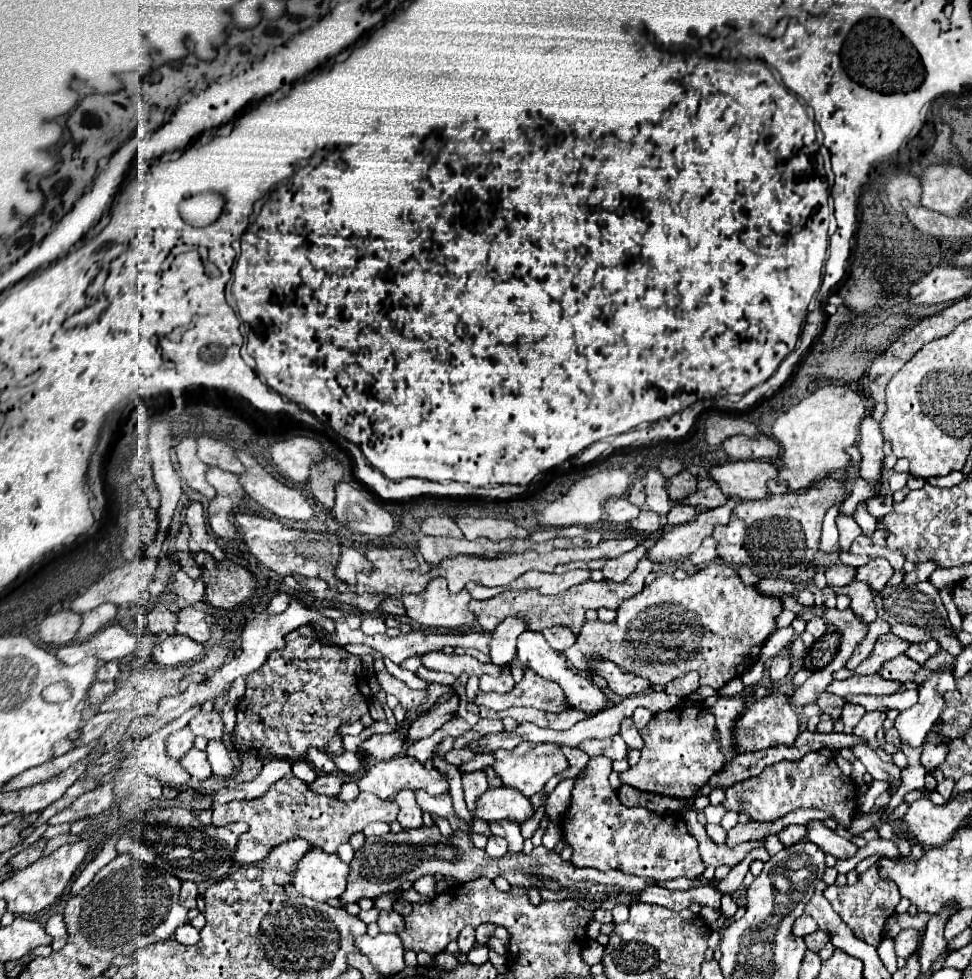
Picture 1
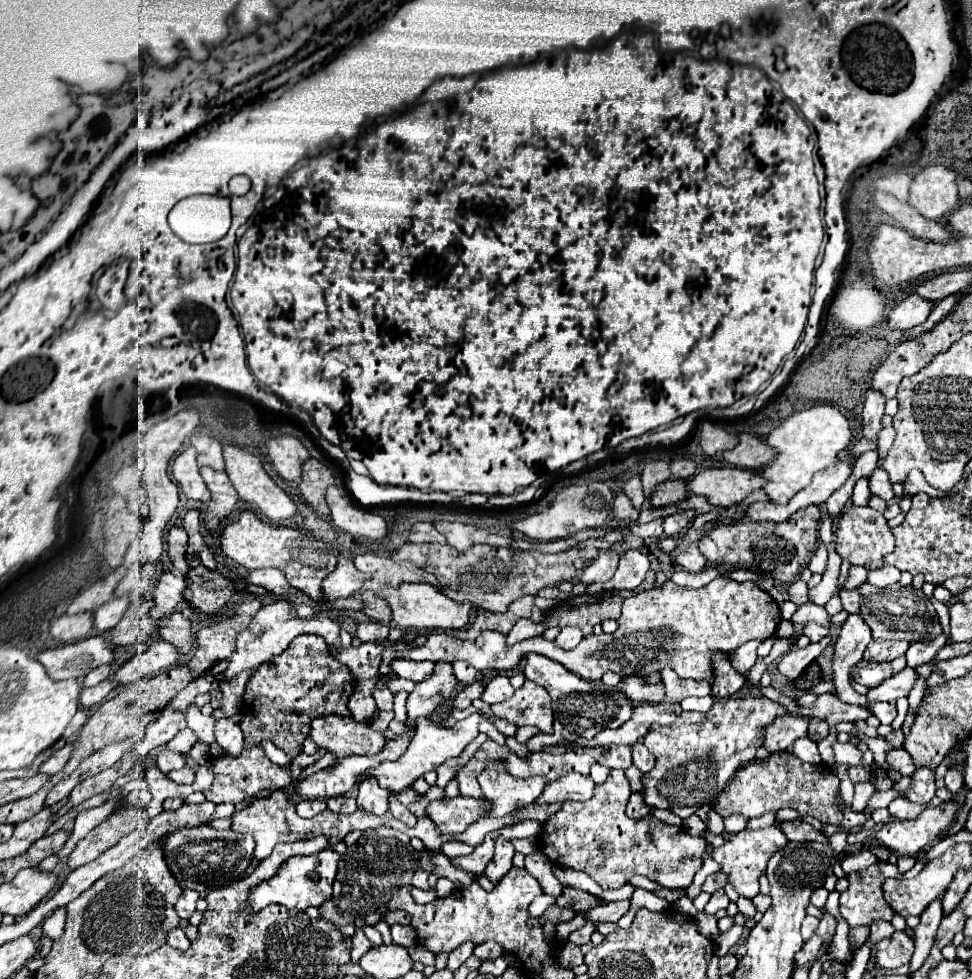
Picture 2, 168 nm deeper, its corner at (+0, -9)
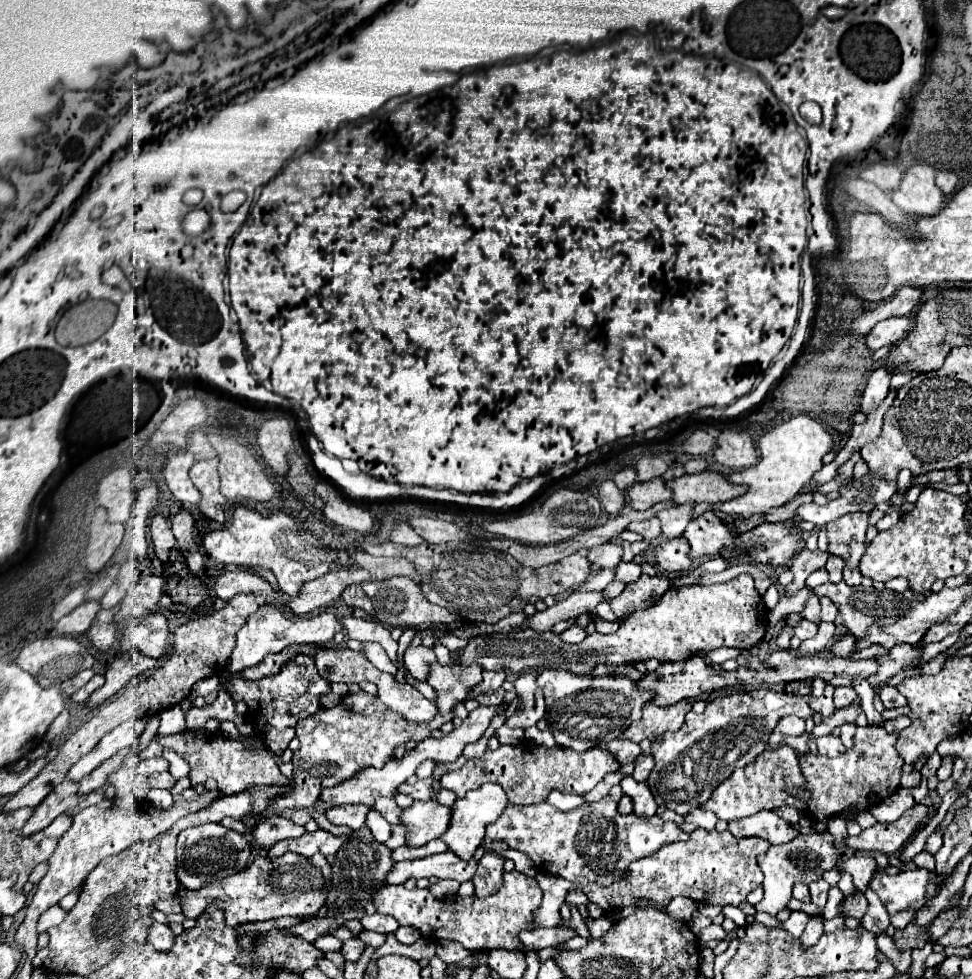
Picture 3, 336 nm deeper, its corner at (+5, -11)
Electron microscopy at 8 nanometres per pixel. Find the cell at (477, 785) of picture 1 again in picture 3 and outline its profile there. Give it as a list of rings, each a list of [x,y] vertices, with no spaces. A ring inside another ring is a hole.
[[[522,743],[522,745],[500,745],[496,751],[488,749],[480,759],[470,759],[466,761],[464,767],[442,775],[440,785],[444,789],[454,791],[456,797],[462,799],[470,789],[478,789],[484,783],[498,783],[504,787],[510,803],[530,805],[530,803],[546,801],[552,789],[558,789],[560,793],[584,795],[592,791],[604,779],[606,773],[618,769],[620,769],[618,759],[610,751],[600,747],[594,747],[586,753],[576,753],[564,747],[546,749],[536,743],[532,743],[530,749],[528,743]]]

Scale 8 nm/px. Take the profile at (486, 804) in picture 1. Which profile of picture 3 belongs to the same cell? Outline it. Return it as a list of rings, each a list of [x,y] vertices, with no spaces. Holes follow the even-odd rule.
[[[414,801],[402,811],[402,825],[406,825],[406,845],[420,847],[430,839],[438,839],[450,823],[450,807],[436,801]]]

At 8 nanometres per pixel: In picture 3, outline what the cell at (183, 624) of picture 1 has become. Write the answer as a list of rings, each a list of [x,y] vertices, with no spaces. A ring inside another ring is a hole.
[[[152,613],[144,619],[134,619],[122,629],[122,653],[142,653],[146,657],[160,659],[170,645],[168,619],[160,613]]]

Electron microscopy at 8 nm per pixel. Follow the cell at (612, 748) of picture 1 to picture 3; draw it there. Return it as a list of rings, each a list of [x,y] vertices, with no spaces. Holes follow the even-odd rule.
[[[620,739],[610,741],[608,749],[618,755],[620,763],[630,763],[630,761],[634,761],[634,757],[638,757],[642,753],[638,743],[634,743],[634,741],[620,741]]]

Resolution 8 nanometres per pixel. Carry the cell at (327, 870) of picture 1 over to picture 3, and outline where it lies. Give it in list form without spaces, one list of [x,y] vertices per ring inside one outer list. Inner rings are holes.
[[[284,853],[278,859],[256,857],[246,869],[232,877],[210,881],[202,889],[178,889],[182,913],[186,919],[196,919],[206,913],[208,905],[224,911],[228,927],[238,927],[250,921],[268,921],[286,915],[318,913],[330,889],[330,863],[322,855],[298,857],[298,853]]]

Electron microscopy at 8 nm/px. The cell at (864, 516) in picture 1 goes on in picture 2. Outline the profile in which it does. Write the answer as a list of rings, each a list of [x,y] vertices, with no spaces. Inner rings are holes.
[[[863,477],[857,481],[857,485],[853,489],[851,503],[853,503],[853,507],[865,507],[869,497],[871,497],[871,491],[869,491],[868,477]]]

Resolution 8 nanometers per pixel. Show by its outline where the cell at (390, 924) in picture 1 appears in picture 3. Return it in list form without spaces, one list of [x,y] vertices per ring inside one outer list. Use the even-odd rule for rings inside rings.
[[[400,927],[400,929],[396,931],[396,937],[398,937],[400,943],[412,945],[412,943],[416,943],[418,939],[422,939],[422,933],[418,933],[418,929],[414,929],[414,927]]]

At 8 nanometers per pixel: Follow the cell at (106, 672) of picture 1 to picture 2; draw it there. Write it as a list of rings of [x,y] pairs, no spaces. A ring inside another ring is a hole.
[[[101,665],[101,667],[93,669],[93,671],[85,677],[83,685],[85,685],[85,687],[93,687],[93,685],[97,685],[97,683],[109,679],[109,677],[111,677],[111,665]]]

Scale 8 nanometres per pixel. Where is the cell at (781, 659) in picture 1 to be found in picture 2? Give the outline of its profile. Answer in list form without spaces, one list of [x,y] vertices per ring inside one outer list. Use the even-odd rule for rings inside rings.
[[[827,635],[825,639],[821,639],[819,643],[809,643],[805,649],[797,649],[793,647],[787,655],[783,655],[779,659],[779,665],[777,665],[777,671],[787,677],[787,679],[797,679],[801,675],[801,671],[819,657],[819,653],[829,645],[831,637]]]

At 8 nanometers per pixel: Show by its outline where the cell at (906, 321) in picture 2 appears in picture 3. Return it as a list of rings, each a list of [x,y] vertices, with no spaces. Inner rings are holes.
[[[892,317],[882,323],[878,323],[868,335],[866,335],[866,347],[874,353],[884,345],[894,345],[896,341],[904,339],[908,333],[910,319],[908,317]]]

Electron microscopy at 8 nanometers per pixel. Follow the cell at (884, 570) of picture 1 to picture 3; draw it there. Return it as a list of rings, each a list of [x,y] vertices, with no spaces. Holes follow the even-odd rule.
[[[820,597],[820,621],[834,621],[836,613],[836,605],[828,597]]]

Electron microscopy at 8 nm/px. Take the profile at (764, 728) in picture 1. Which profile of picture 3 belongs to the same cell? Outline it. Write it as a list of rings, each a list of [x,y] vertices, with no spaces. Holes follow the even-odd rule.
[[[782,717],[782,721],[776,725],[776,729],[774,729],[774,733],[770,735],[770,743],[768,743],[768,747],[770,749],[776,749],[778,747],[778,743],[784,739],[784,737],[788,737],[788,735],[804,735],[804,719],[800,719],[800,717]]]

